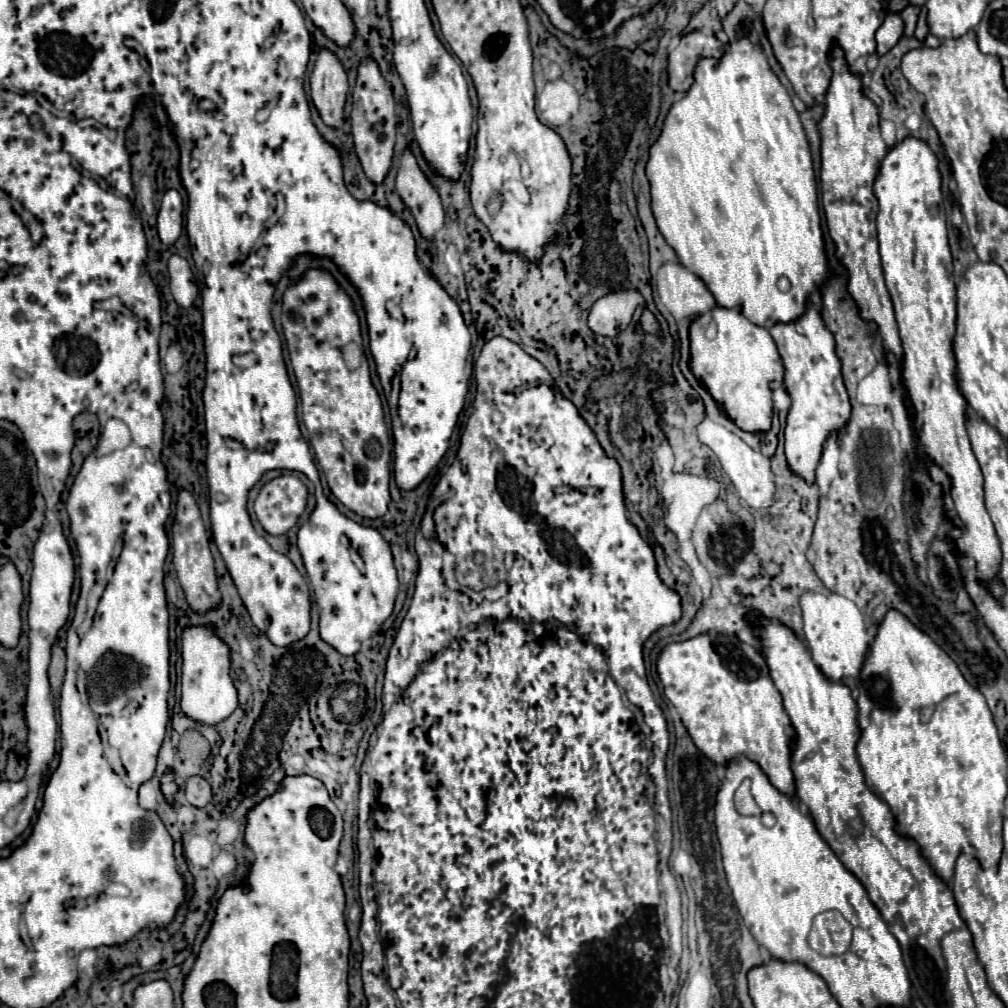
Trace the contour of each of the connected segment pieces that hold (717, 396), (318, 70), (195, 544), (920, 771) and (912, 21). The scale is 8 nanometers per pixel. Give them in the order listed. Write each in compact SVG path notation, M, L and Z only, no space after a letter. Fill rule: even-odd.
M713 306L689 326L689 368L709 390L721 412L745 432L767 432L773 420L771 382L783 380L785 368L767 328L749 322L739 310ZM715 320L717 336L705 338L705 328Z
M321 50L311 74L311 100L329 128L343 124L347 90L345 68L329 50Z
M179 492L177 512L175 512L175 524L173 524L173 564L181 582L181 588L185 592L185 600L191 606L193 612L205 614L209 608L217 608L221 604L221 592L217 588L217 576L213 566L213 556L209 550L209 536L205 532L197 502L189 492Z
M891 608L879 622L857 688L861 728L857 756L867 786L889 804L897 820L897 832L919 844L935 874L945 882L951 880L955 860L965 846L975 850L985 870L995 872L1003 850L1001 822L1003 800L1007 796L1007 762L985 696L961 676L957 664L945 656L945 650L935 640L929 640L929 634L917 630L917 626L895 608ZM921 706L931 706L935 710L929 724L919 722Z
M911 4L901 12L901 18L905 22L905 36L911 36L915 32L915 24L917 24L919 12L921 12L921 8L919 6L911 6Z

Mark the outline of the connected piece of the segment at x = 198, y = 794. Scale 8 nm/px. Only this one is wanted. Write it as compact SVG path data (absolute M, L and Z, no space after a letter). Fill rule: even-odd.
M191 776L185 782L185 796L193 806L203 808L203 806L207 806L211 802L213 792L211 792L211 786L209 786L207 780L203 780L201 776Z

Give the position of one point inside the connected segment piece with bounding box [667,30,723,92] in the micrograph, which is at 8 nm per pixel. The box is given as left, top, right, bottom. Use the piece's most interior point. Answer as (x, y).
(680, 63)

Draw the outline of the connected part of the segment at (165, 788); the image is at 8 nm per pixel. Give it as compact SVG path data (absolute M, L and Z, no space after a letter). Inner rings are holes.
M167 770L167 772L163 774L161 792L163 792L167 804L173 806L173 804L175 804L175 796L177 796L177 792L179 792L179 784L177 784L177 780L175 780L175 772L173 772L173 770Z

